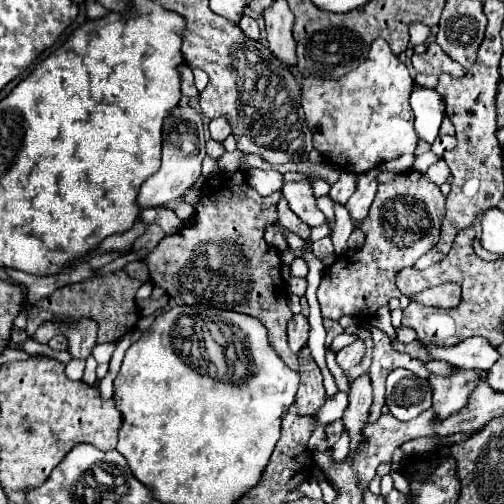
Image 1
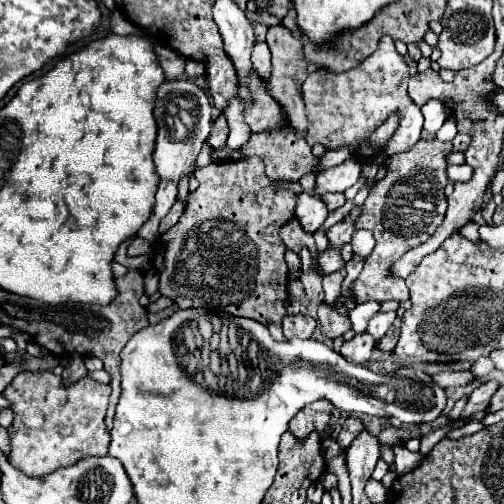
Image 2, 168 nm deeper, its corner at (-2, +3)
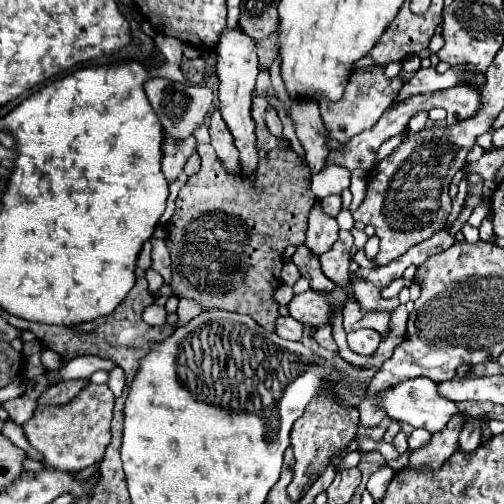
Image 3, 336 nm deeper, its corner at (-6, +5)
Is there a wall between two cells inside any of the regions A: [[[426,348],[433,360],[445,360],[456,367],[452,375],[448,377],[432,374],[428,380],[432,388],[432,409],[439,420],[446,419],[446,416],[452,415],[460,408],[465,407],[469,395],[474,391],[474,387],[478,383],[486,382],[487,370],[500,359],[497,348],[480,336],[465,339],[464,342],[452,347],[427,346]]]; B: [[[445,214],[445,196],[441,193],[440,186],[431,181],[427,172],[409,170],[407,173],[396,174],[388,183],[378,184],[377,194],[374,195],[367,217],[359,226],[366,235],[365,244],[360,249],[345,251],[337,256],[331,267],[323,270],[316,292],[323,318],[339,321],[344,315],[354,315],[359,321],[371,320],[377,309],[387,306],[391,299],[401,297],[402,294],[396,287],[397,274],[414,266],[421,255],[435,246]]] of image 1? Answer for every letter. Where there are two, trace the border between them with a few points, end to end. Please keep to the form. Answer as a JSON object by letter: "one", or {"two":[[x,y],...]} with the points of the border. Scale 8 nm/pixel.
{"A":{"two":[[456,369],[479,369],[485,372]]},"B":"one"}

